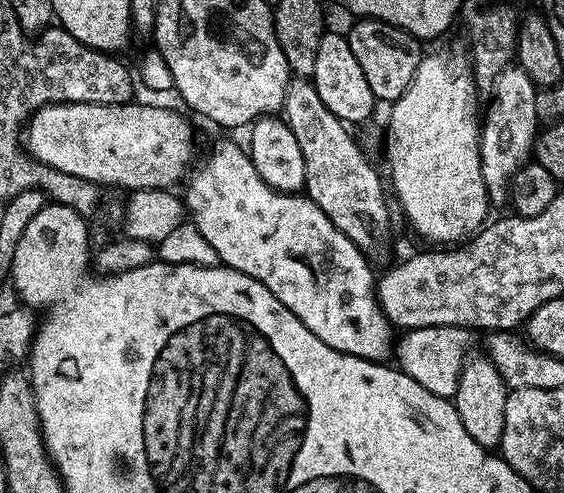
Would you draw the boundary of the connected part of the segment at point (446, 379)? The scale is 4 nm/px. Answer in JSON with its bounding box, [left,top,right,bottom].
[396,326,471,399]

